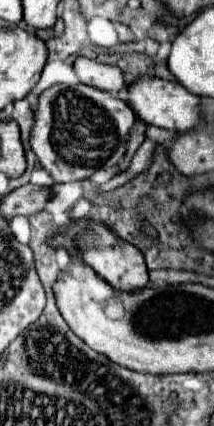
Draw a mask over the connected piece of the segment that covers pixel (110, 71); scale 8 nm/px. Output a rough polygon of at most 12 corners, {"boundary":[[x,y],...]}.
{"boundary":[[77,57],[81,83],[119,93],[125,79],[119,67]]}

